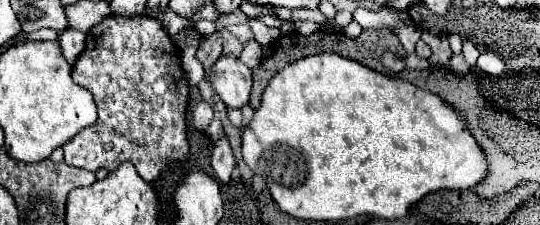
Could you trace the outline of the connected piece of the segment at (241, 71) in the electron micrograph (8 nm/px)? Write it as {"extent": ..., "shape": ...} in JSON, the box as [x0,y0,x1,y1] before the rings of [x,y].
{"extent":[209,55,253,109],"shape":[[[225,55],[217,59],[209,79],[215,93],[223,99],[227,107],[241,109],[243,105],[249,103],[251,85],[253,85],[251,69],[245,63],[241,63],[237,57]]]}

